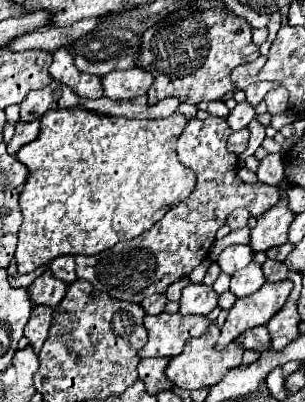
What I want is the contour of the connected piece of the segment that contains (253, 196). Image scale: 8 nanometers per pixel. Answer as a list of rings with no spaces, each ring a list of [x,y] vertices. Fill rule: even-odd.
[[[209,116],[207,120],[189,120],[177,140],[177,156],[179,162],[191,168],[197,176],[197,186],[191,196],[171,208],[151,230],[143,232],[143,236],[117,242],[113,248],[95,256],[75,256],[77,278],[91,282],[97,290],[107,292],[117,300],[141,304],[141,300],[151,294],[165,294],[169,284],[189,276],[189,272],[207,258],[217,230],[235,208],[243,206],[251,216],[259,218],[277,204],[277,186],[245,184],[237,176],[237,156],[227,152],[227,138],[231,132],[227,118]]]

